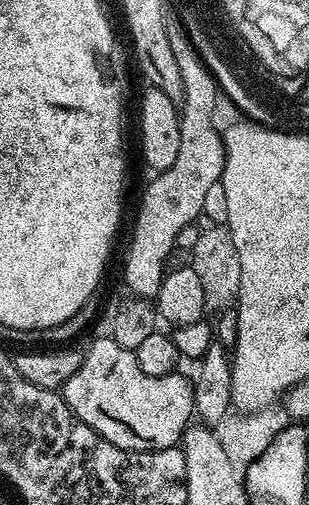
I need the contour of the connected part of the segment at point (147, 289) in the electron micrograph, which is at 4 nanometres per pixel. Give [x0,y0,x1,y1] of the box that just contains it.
[125,25,225,300]

